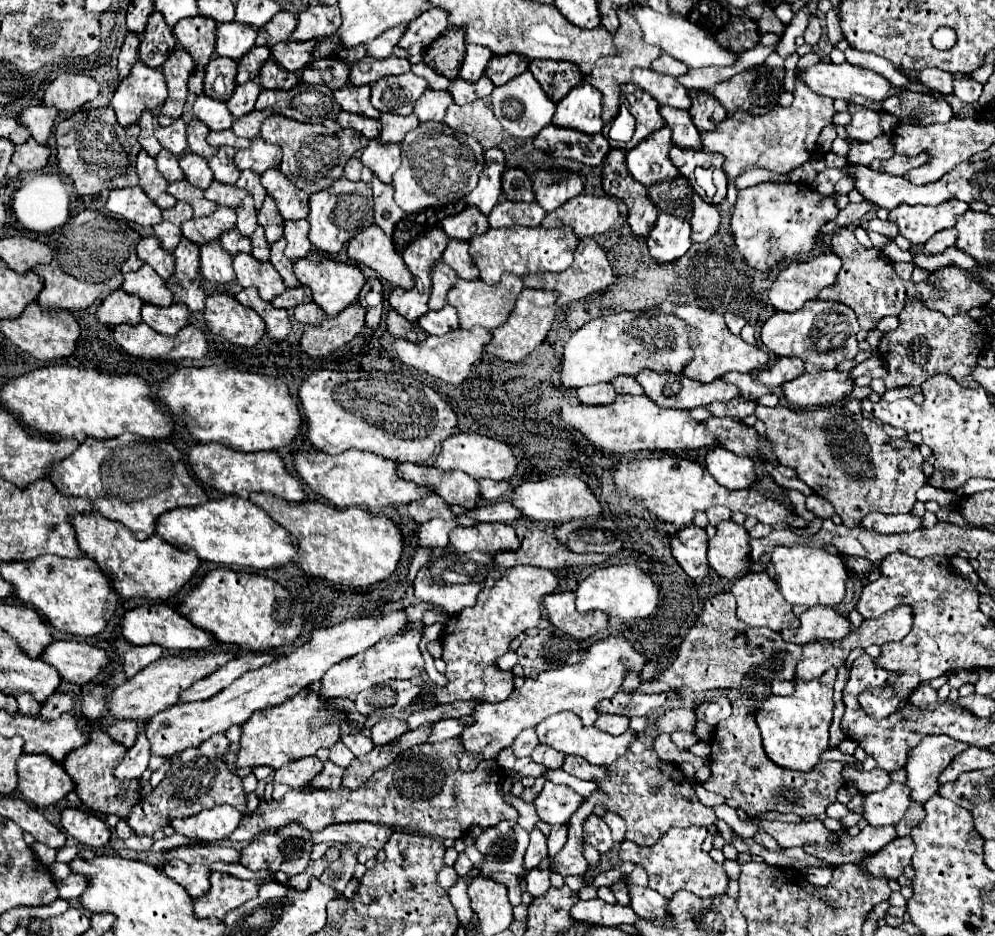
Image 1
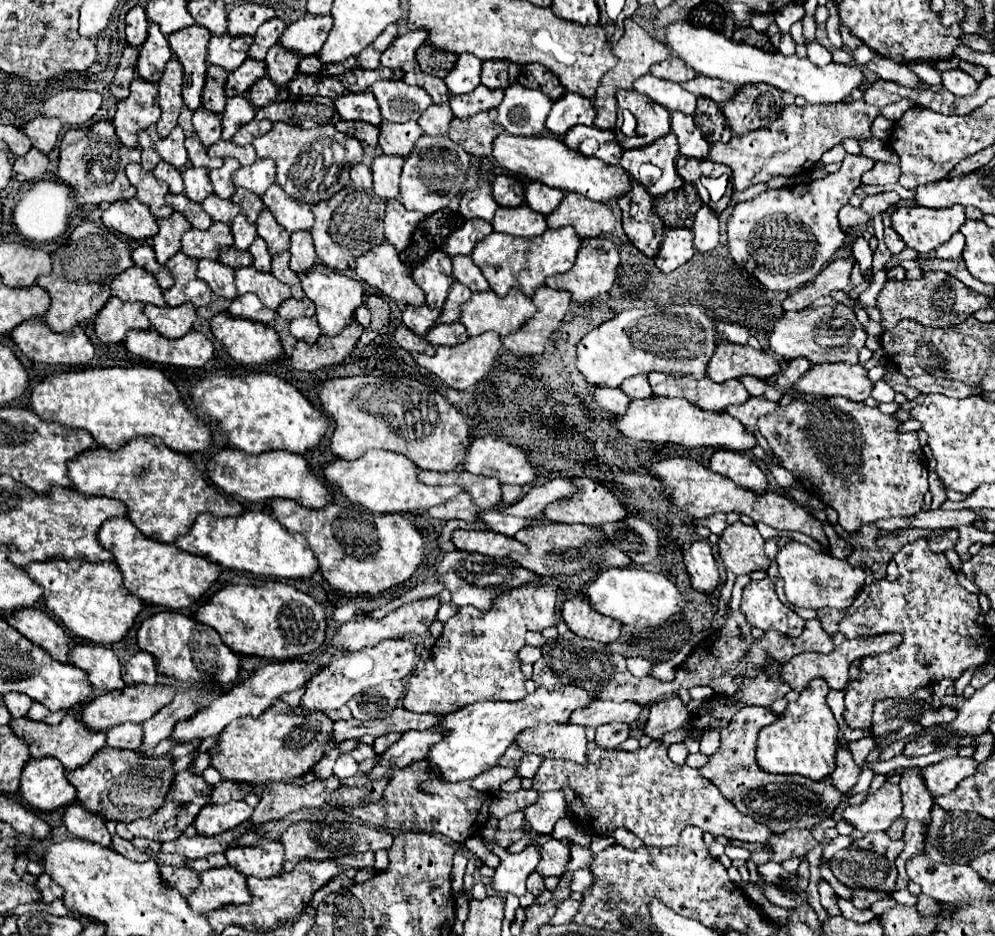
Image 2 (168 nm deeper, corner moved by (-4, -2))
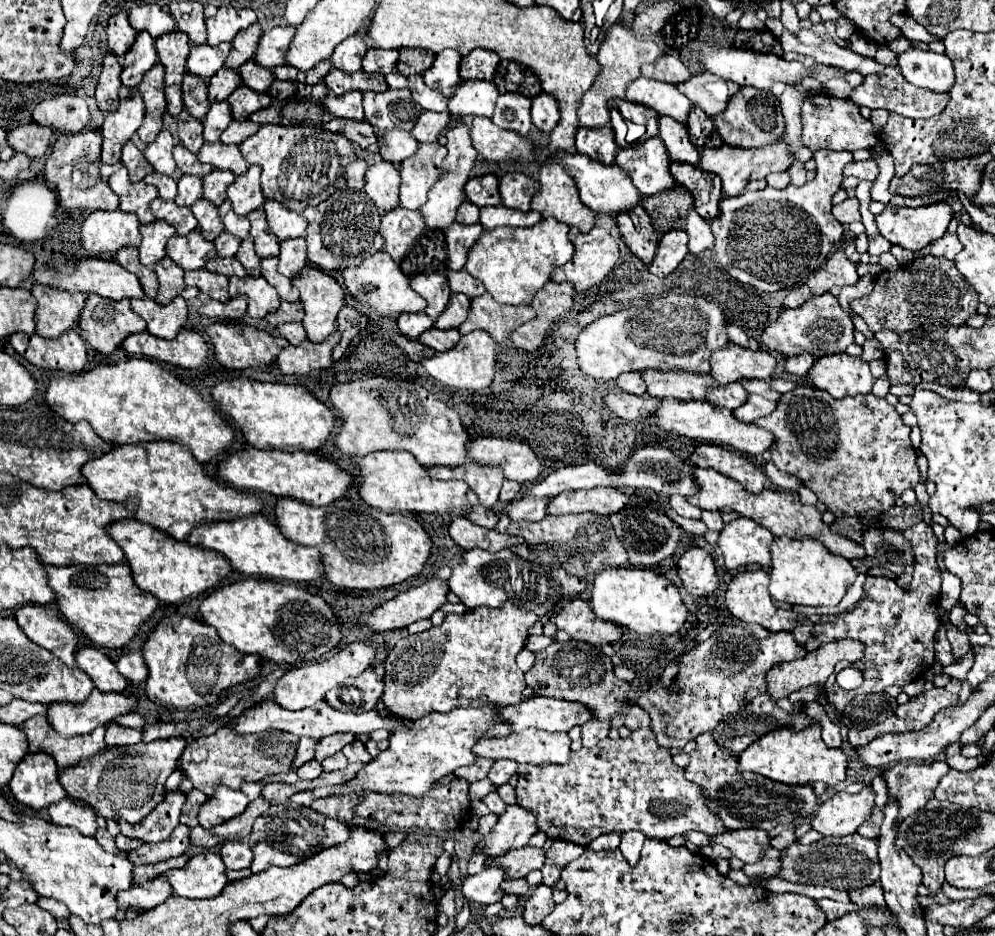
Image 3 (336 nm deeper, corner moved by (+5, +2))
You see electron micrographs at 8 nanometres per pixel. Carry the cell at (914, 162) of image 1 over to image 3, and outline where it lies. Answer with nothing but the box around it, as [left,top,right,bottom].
[844,158,878,182]

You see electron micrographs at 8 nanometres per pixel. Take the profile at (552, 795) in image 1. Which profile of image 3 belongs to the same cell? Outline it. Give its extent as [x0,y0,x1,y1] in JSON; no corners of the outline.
[480,804,538,856]

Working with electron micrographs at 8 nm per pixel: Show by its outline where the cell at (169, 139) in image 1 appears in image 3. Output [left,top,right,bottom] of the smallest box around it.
[144,128,176,176]

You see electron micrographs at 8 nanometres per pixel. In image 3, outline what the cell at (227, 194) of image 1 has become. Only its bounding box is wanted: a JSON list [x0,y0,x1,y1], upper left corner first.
[192,198,224,240]

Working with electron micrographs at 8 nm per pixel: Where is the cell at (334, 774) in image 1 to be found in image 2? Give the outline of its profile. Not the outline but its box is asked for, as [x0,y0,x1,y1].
[249,776,339,828]

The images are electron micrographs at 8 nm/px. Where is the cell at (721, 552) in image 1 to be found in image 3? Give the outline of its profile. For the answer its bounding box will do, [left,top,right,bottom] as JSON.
[718,518,772,570]

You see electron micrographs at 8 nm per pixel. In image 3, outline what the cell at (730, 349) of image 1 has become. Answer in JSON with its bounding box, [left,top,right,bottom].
[712,344,776,384]

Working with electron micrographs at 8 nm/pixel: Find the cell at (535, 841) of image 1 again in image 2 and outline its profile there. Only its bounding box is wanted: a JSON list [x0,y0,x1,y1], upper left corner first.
[487,843,539,896]

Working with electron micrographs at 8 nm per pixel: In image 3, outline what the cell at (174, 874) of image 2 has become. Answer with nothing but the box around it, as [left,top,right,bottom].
[118,876,172,910]

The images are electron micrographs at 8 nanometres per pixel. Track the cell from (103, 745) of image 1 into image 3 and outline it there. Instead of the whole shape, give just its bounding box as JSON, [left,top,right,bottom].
[60,736,186,822]

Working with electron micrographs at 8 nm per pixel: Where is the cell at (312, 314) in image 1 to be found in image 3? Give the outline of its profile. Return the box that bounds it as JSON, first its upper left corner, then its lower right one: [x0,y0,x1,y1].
[278,322,306,346]

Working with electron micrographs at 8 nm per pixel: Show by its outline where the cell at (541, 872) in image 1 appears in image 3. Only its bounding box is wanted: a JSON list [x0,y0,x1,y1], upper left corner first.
[502,878,530,896]

